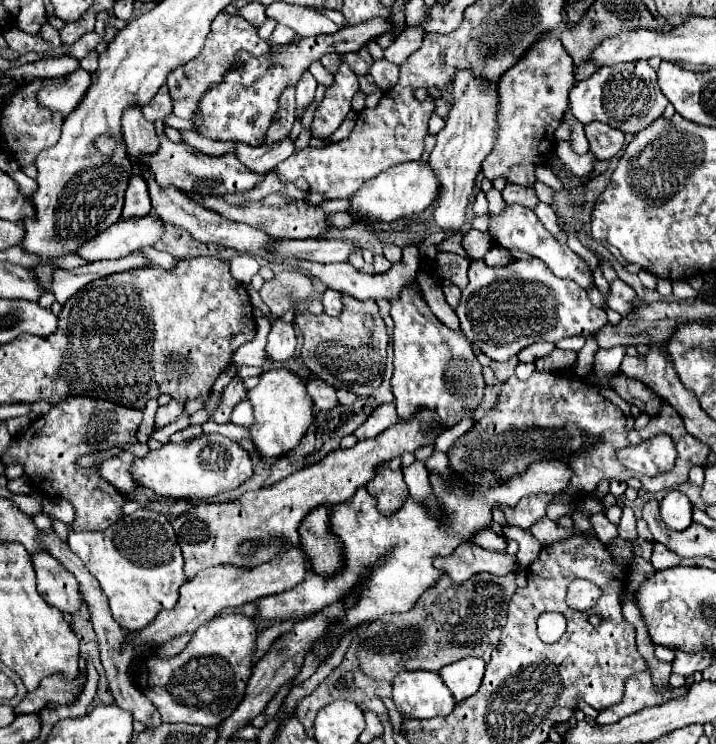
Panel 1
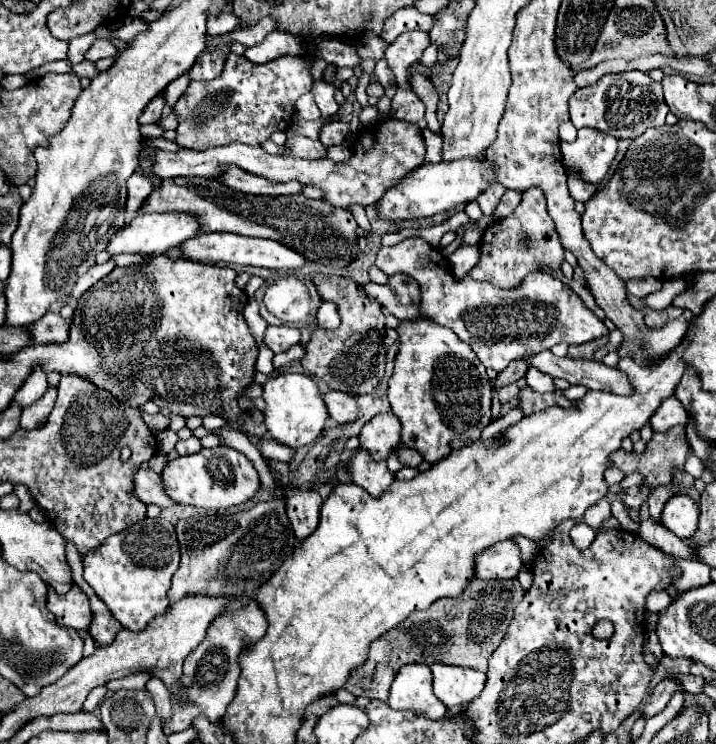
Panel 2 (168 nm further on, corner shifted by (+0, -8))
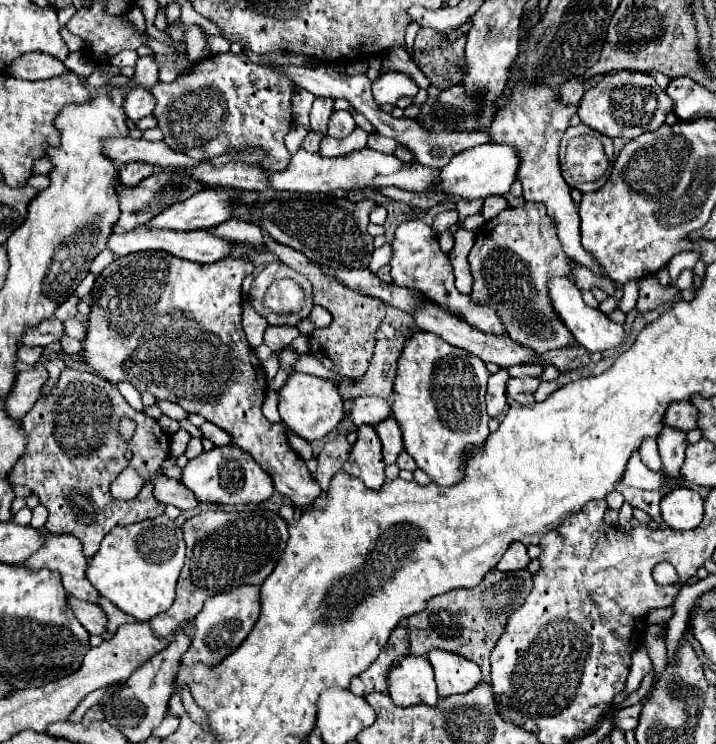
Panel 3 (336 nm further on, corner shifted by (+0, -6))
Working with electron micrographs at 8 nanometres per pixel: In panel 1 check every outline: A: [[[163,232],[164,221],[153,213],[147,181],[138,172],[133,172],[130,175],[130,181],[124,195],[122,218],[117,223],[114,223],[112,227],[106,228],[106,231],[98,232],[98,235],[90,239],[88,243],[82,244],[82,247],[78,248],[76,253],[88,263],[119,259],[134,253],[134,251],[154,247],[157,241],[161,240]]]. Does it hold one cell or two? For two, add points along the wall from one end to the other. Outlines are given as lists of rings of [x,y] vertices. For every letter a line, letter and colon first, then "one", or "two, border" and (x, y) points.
A: two, border (152, 213), (137, 216), (122, 218)

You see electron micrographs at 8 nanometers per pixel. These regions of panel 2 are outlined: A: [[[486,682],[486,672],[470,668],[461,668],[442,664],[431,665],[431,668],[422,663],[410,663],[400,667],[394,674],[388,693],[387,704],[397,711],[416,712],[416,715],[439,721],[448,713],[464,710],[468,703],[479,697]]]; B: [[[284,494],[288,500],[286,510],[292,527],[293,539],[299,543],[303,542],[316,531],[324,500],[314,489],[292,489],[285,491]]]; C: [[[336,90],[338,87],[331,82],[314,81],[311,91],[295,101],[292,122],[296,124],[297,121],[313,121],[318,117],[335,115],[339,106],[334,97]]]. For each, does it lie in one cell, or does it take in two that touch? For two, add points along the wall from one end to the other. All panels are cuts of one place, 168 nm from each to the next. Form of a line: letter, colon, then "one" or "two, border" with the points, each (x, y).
A: two, border (431, 668), (434, 694), (449, 712)
B: one
C: two, border (310, 91), (313, 102), (321, 116)

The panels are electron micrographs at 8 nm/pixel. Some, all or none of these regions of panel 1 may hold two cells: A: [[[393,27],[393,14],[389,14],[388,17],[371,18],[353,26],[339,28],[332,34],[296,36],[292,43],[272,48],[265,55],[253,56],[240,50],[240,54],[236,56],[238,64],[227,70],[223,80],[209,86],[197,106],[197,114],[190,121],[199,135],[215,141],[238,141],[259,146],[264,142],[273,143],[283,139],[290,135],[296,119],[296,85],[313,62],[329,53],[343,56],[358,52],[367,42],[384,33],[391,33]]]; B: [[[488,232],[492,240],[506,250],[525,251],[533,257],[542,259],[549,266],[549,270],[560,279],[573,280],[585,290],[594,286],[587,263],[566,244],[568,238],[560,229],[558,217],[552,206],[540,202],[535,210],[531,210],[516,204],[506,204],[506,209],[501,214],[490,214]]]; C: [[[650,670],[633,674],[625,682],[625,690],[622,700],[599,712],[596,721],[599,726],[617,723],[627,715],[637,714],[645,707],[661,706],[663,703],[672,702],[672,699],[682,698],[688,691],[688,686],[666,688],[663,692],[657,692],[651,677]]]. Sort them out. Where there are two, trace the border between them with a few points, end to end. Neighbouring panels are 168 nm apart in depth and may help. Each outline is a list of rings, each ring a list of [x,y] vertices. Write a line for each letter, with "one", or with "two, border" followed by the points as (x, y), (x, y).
A: two, border (295, 86), (289, 86), (280, 95), (278, 106), (264, 136), (265, 141)
B: two, border (534, 210), (538, 220), (562, 244), (566, 244)
C: one

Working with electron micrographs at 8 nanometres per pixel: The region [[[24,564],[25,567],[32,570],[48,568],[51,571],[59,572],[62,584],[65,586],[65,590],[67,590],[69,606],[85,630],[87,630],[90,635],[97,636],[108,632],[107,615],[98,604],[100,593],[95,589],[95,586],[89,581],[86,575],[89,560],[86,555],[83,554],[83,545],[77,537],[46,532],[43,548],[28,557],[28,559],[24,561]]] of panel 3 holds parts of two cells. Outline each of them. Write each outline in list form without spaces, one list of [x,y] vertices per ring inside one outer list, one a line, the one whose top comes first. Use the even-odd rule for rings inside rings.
[[[46,532],[43,548],[28,557],[24,564],[32,570],[48,568],[59,572],[68,596],[98,604],[100,593],[86,575],[89,560],[77,537]]]
[[[68,596],[68,603],[81,625],[90,635],[103,635],[108,632],[108,619],[103,608],[99,604],[90,601],[77,600]]]

